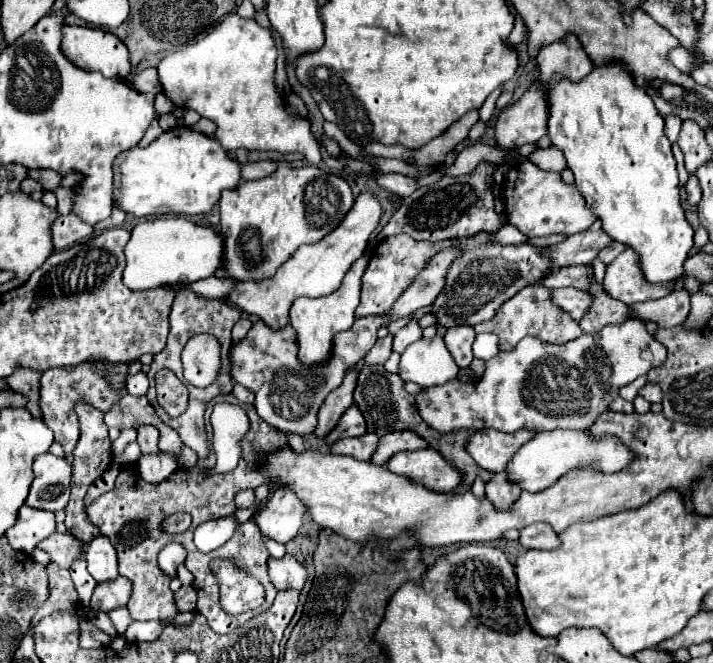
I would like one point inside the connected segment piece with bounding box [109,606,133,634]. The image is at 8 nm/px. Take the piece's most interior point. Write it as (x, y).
(121, 618)

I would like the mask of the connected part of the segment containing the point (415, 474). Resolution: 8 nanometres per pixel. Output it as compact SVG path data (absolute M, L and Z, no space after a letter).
M423 448L415 452L399 452L391 456L385 468L433 492L451 492L457 488L457 484L463 478L463 474L433 448Z

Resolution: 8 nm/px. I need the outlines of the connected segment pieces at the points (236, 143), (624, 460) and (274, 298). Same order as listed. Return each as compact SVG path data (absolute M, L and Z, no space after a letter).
M237 14L225 16L205 38L190 43L183 50L165 56L159 62L159 78L165 96L179 108L193 108L201 116L213 120L217 130L213 138L223 150L247 148L247 150L275 150L275 152L301 152L309 164L321 162L321 148L311 132L311 122L307 118L289 116L285 110L285 99L275 86L275 62L277 46L269 28L261 28L253 18L239 18Z
M551 430L537 432L527 444L515 452L511 464L507 464L507 480L513 480L521 490L541 492L557 482L565 472L577 466L593 466L601 472L619 472L631 462L631 450L615 436L605 436L599 442L591 438L587 430Z
M363 192L355 198L355 204L351 206L351 212L347 212L347 218L343 218L343 224L335 228L335 232L327 234L323 240L315 244L307 244L299 248L291 260L287 260L273 278L267 278L263 282L237 282L235 288L227 294L229 302L235 302L235 306L247 314L257 314L265 324L271 324L271 328L283 328L289 322L289 308L295 298L299 296L327 296L335 292L349 270L349 266L363 256L367 248L367 240L371 232L379 226L381 220L381 202L373 200L373 194Z

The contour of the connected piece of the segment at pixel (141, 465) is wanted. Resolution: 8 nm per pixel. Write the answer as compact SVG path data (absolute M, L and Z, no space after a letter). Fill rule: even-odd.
M151 454L142 455L139 460L137 460L137 470L141 474L143 480L147 482L161 482L165 480L173 470L177 470L177 460L175 456L169 456L169 454Z

